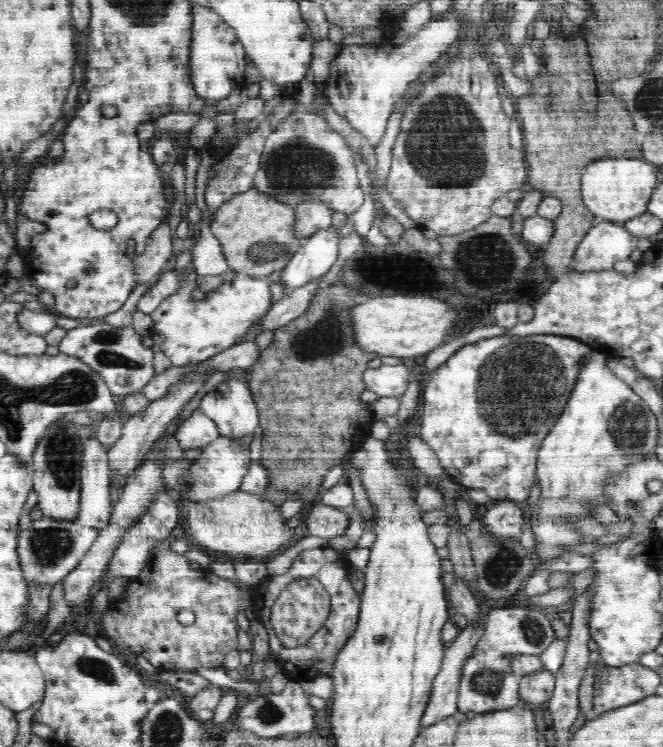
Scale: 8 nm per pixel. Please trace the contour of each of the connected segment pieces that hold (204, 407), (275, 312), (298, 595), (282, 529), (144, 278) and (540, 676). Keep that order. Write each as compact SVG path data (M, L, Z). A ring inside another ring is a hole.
M225 380L201 398L200 410L208 415L222 436L240 439L253 434L259 414L249 386L240 380Z
M321 277L311 280L271 305L259 324L259 330L276 330L302 316L307 311L312 296L317 293L320 282Z
M318 579L293 580L280 593L271 608L270 623L279 642L284 648L304 646L317 630L324 626L325 619L331 612L331 597Z
M232 491L218 498L201 503L192 503L188 510L188 533L199 542L199 548L225 552L229 556L267 556L284 546L294 538L294 529L284 524L279 504L264 498L261 494Z
M166 220L150 236L144 253L131 256L132 262L135 264L134 272L138 285L152 280L153 276L156 276L164 268L171 258L172 244L173 237L171 237L171 230L168 220Z
M548 669L524 675L519 680L520 702L540 704L553 695L556 677Z

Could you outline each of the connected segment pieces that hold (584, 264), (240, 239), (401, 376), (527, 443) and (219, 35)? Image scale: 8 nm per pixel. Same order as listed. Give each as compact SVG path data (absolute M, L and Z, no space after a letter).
M599 220L589 227L588 234L581 239L573 254L573 264L570 268L574 273L600 273L612 270L618 260L630 258L630 254L638 248L639 238L633 236L620 222Z
M254 187L235 194L214 212L210 228L220 242L222 253L237 274L264 277L281 271L306 240L295 231L297 209Z
M406 364L386 365L370 369L363 374L366 389L374 391L378 398L383 396L401 397L409 386L410 368Z
M553 334L530 337L501 335L464 344L444 364L428 374L421 394L424 406L419 437L437 454L440 464L456 483L468 489L480 488L493 500L522 505L530 496L530 488L536 484L540 445L563 413L579 381L580 369L591 351L578 339Z
M192 6L193 24L191 28L191 81L199 98L218 103L226 99L232 90L245 86L244 68L246 51L235 30L212 9Z

